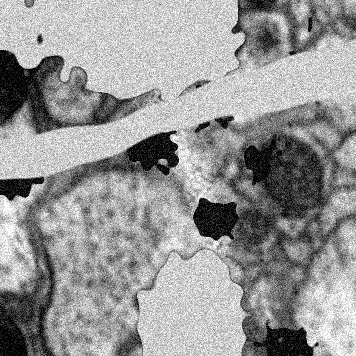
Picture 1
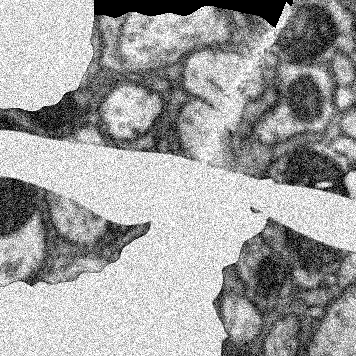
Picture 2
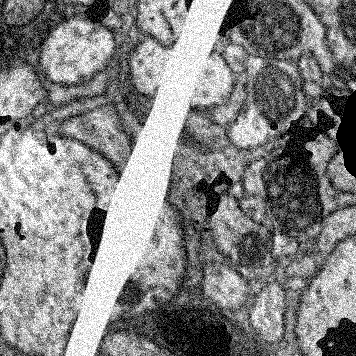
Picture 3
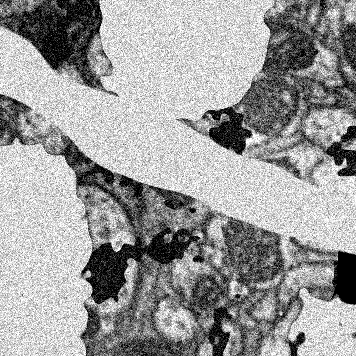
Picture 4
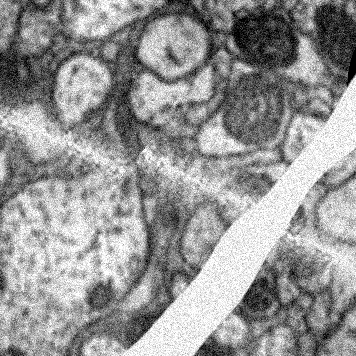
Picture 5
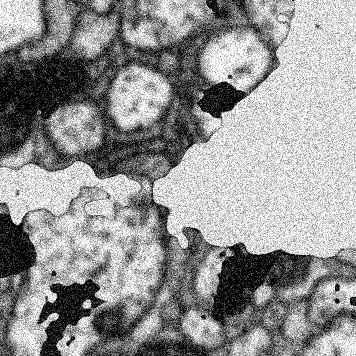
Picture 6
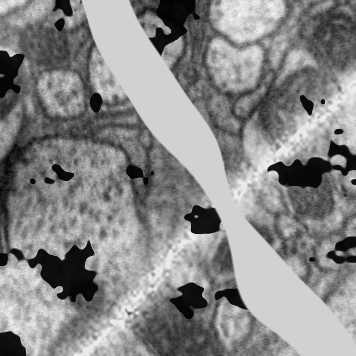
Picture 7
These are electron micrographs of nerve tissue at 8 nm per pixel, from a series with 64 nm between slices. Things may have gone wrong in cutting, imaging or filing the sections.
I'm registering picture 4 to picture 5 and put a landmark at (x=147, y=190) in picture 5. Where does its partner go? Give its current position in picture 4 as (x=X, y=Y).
(x=134, y=217)

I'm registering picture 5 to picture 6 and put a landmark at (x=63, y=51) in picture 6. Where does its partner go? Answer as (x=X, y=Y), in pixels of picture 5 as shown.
(x=7, y=49)

